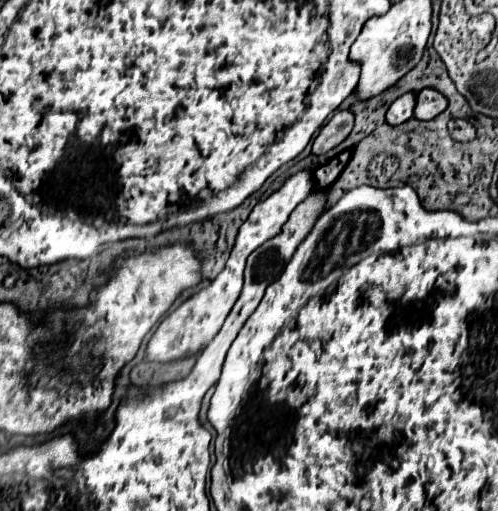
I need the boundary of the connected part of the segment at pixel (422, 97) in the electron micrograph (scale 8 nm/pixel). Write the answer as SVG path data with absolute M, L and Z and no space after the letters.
M424 88L424 90L418 92L414 118L418 118L418 120L432 120L442 110L446 110L446 106L448 106L448 98L442 92L436 92L432 88Z

